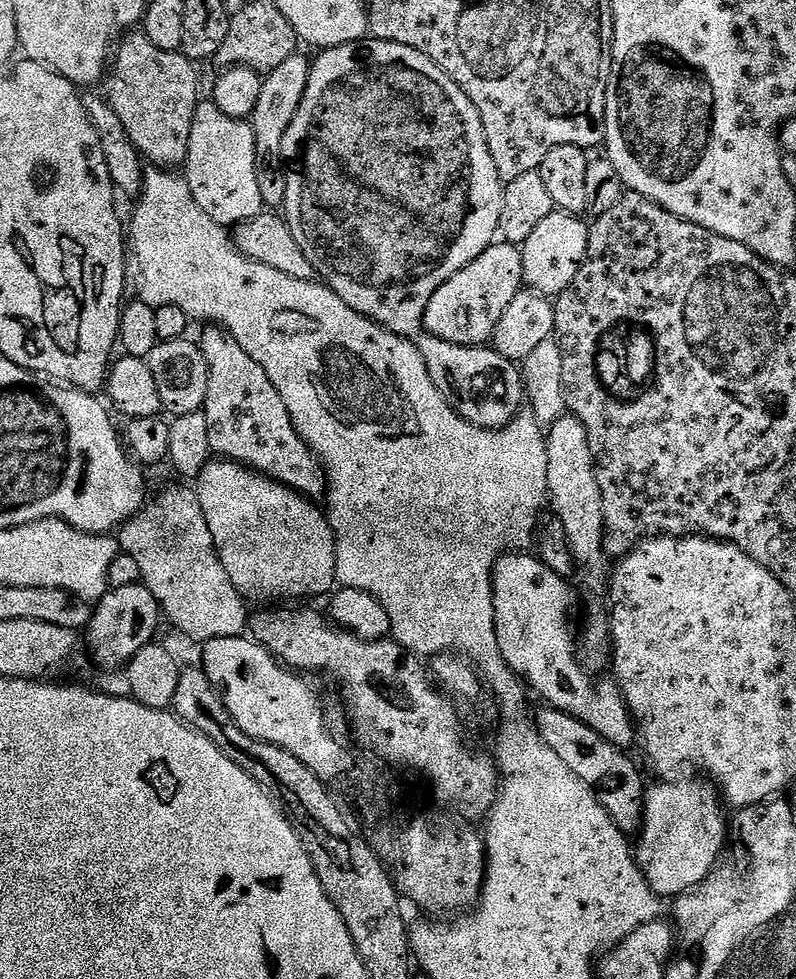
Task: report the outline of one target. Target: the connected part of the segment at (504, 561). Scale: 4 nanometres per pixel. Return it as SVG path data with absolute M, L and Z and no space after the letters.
M505 554L496 561L496 569L492 572L492 601L496 611L496 633L498 634L498 650L502 650L502 658L512 671L525 681L544 699L549 708L557 708L582 722L586 722L602 738L620 748L627 749L628 743L634 740L634 717L625 702L623 695L615 683L600 684L592 688L592 680L584 673L580 660L576 657L576 640L572 637L572 628L568 625L568 615L572 612L572 588L567 579L550 570L550 567L535 555Z

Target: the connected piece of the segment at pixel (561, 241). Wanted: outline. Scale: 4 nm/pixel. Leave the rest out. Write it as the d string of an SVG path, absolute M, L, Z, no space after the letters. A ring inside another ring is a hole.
M553 210L526 238L522 246L524 283L543 296L555 298L574 282L578 270L588 259L588 229L579 215Z

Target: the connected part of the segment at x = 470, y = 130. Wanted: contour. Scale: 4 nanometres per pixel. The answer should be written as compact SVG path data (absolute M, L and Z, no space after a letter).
M365 38L354 44L323 49L317 56L320 57L311 61L310 82L306 86L302 106L298 106L298 114L294 114L294 122L290 122L286 138L282 138L280 151L286 165L286 198L282 205L282 215L288 221L290 234L294 234L294 242L302 246L302 254L310 258L310 266L314 266L317 277L332 291L332 295L342 298L350 310L415 343L426 362L430 382L438 386L442 398L446 398L448 405L458 415L479 428L505 428L511 420L521 415L523 408L520 407L525 407L526 404L524 378L517 361L502 358L502 354L488 346L446 342L433 336L424 327L426 306L430 306L430 298L434 298L438 286L442 286L454 273L482 255L497 239L500 230L505 181L500 179L494 158L490 158L490 146L486 142L482 118L474 102L470 102L464 91L434 61L426 58L426 54L398 42Z

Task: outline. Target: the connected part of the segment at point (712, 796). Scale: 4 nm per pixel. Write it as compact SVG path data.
M680 780L677 784L668 784L672 782L656 782L656 784L647 789L644 797L644 815L642 817L642 823L638 829L638 837L640 841L635 841L634 855L636 857L636 863L640 865L640 873L646 878L646 882L654 889L656 895L661 898L675 898L681 896L684 892L691 890L694 885L701 884L703 880L706 880L713 868L716 867L718 861L721 859L720 851L724 848L724 839L728 836L728 824L724 821L724 816L720 813L720 804L722 805L722 796L718 791L715 783L707 784L704 780Z

